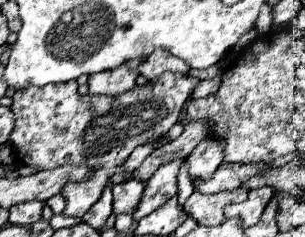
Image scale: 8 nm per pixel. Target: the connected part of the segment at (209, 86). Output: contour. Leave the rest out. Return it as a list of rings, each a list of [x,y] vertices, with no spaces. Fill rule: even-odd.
[[[216,76],[216,78],[212,78],[212,80],[200,80],[198,86],[196,86],[194,92],[192,92],[192,98],[194,98],[194,100],[196,100],[196,98],[206,98],[206,96],[214,94],[214,92],[218,90],[218,86],[220,86],[220,76]]]

